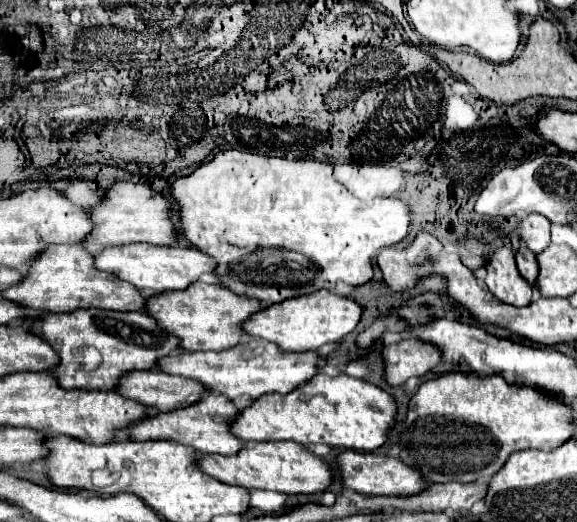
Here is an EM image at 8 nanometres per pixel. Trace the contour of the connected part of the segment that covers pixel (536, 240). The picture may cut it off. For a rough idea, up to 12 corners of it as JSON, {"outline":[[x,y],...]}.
{"outline":[[531,213],[519,223],[517,235],[533,253],[549,245],[547,217]]}

